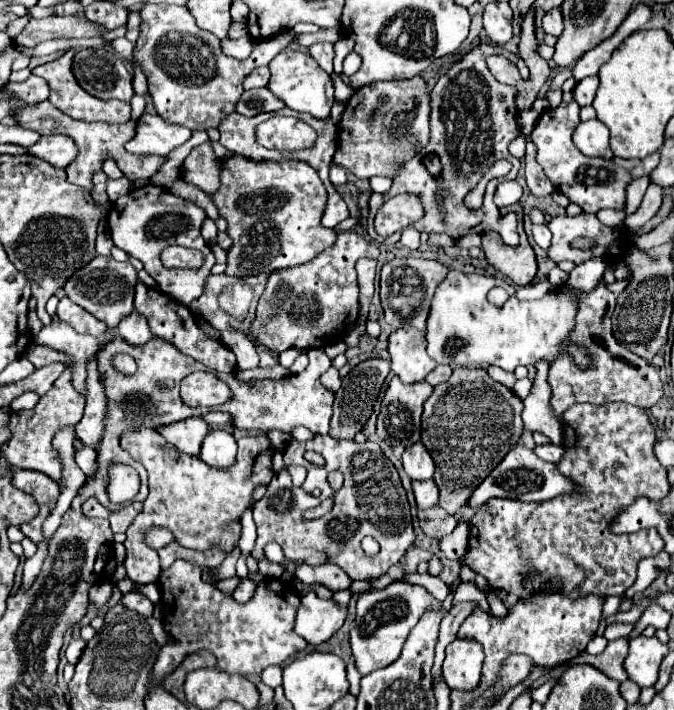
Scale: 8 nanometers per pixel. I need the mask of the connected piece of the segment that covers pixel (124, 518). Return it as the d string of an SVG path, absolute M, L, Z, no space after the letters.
M130 503L118 511L108 511L102 505L94 505L94 511L90 513L92 517L104 517L110 521L110 527L114 533L124 533L128 529L128 525L132 523L132 519L142 511L142 503Z

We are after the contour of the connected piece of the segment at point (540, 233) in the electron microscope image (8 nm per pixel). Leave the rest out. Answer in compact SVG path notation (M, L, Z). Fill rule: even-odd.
M542 223L542 225L532 225L532 233L534 233L534 241L544 249L548 251L550 247L550 229Z

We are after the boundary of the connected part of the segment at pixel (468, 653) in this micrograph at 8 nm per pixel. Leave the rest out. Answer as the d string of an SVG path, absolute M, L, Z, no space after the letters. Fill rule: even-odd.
M454 639L446 647L444 659L444 681L450 689L474 691L482 677L484 651L480 643L472 639Z

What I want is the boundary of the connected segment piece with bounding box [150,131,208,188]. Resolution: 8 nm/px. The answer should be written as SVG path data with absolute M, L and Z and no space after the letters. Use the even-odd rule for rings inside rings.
M194 131L192 137L190 137L186 143L167 155L164 165L160 167L158 173L151 177L150 181L155 181L151 183L169 188L173 182L178 179L179 167L191 150L196 147L196 145L200 145L200 143L206 143L206 141L208 141L206 131Z

